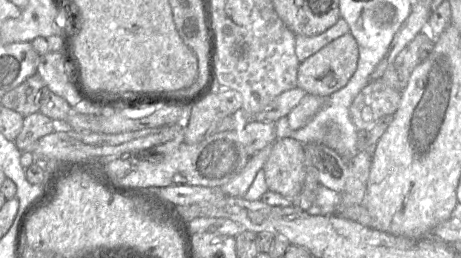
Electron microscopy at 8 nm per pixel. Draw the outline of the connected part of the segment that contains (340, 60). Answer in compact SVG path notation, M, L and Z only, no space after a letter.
M350 33L343 35L300 63L297 87L307 94L329 97L349 83L357 70L358 61L359 47L356 39Z

